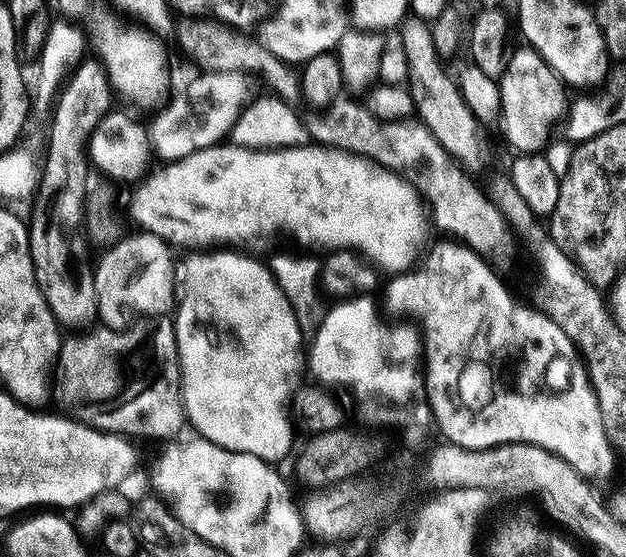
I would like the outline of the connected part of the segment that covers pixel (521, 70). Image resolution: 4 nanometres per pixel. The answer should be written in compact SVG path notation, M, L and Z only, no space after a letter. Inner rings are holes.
M522 47L510 54L507 70L499 81L501 95L501 130L507 135L515 151L537 153L547 141L547 132L564 120L569 104L564 82L530 47ZM564 89L564 90L563 90Z

